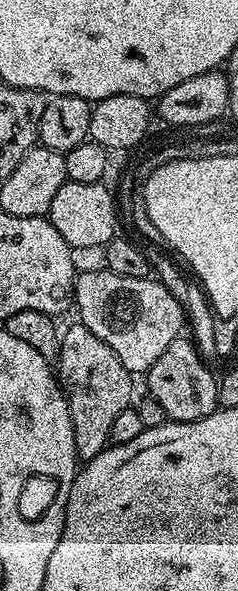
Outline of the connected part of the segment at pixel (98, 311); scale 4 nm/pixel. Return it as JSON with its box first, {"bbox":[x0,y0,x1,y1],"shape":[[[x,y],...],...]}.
{"bbox":[73,267,183,375],"shape":[[[99,267],[91,273],[79,272],[74,282],[73,304],[77,320],[86,325],[96,339],[104,339],[104,343],[116,351],[116,359],[120,359],[132,375],[146,374],[152,363],[164,355],[168,343],[183,332],[183,302],[170,294],[168,286],[154,280],[150,277],[132,279]]]}

